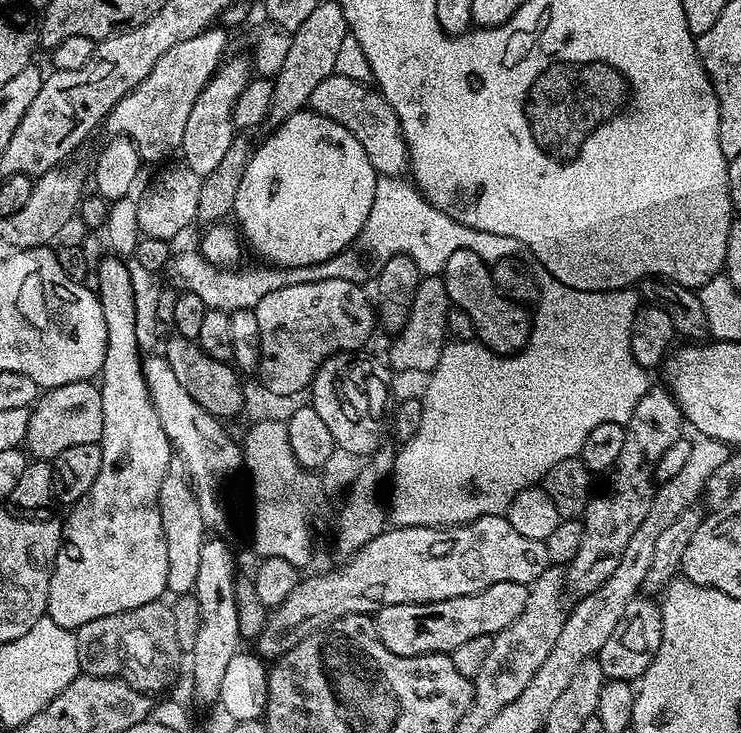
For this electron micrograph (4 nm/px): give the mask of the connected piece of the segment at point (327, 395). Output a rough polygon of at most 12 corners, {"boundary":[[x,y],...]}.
{"boundary":[[337,352],[310,385],[341,453],[382,443],[389,369]]}

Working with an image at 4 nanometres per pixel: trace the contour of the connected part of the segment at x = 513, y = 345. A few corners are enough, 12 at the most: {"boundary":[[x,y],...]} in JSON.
{"boundary":[[473,250],[447,259],[449,301],[499,356],[528,345],[533,317],[490,286]]}

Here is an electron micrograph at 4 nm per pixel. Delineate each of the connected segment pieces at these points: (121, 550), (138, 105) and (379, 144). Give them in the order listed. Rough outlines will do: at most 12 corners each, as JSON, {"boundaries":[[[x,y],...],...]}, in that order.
{"boundaries":[[[133,283],[106,318],[102,470],[71,505],[46,616],[75,630],[166,592],[172,442],[144,381]],[[213,26],[170,46],[112,107],[145,161],[175,153],[225,59]],[[333,74],[308,108],[346,126],[377,174],[410,165],[398,118],[379,91]]]}

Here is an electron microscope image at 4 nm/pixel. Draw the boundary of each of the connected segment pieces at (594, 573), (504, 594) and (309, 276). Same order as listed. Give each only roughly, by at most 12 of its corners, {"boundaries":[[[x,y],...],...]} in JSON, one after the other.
{"boundaries":[[[649,387],[583,514],[566,584],[588,596],[614,574],[686,428]],[[494,582],[375,613],[394,654],[451,654],[526,610],[529,585]],[[199,249],[177,251],[169,287],[229,314],[255,311],[287,286],[333,278],[363,283],[345,250],[310,266],[218,267]]]}

